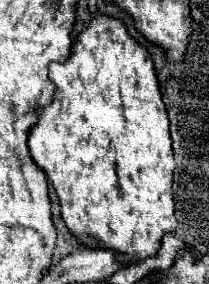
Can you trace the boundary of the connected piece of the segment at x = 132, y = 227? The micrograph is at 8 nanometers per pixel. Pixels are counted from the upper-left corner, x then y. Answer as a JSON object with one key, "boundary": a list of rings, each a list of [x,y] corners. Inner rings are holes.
{"boundary":[[[96,16],[90,26],[78,36],[76,44],[72,46],[72,54],[64,64],[52,64],[50,66],[50,80],[56,84],[56,94],[50,106],[40,110],[40,118],[36,126],[30,130],[28,136],[28,148],[30,154],[40,170],[44,170],[48,182],[54,186],[54,192],[60,200],[60,212],[62,220],[66,222],[68,230],[88,248],[106,248],[106,250],[116,250],[120,262],[140,262],[150,256],[156,256],[160,248],[160,240],[164,234],[174,232],[178,226],[176,214],[174,214],[174,197],[172,191],[174,175],[174,155],[172,149],[172,140],[168,132],[168,114],[166,106],[162,102],[158,82],[156,82],[156,72],[150,54],[126,32],[126,26],[122,20],[110,18],[110,16]]]}

